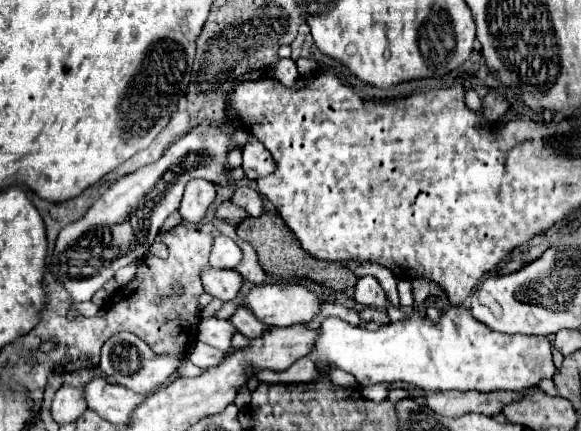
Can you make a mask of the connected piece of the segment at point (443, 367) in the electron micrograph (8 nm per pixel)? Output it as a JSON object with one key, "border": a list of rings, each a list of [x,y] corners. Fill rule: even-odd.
{"border":[[[448,306],[442,312],[438,324],[432,324],[428,318],[420,318],[418,314],[408,314],[406,320],[396,324],[386,324],[376,332],[366,330],[364,326],[352,326],[338,318],[326,318],[318,328],[316,344],[310,350],[312,362],[324,362],[330,368],[340,368],[362,384],[378,384],[378,382],[410,382],[422,390],[440,392],[440,390],[476,390],[476,392],[492,392],[492,390],[524,390],[536,386],[542,378],[552,378],[556,366],[552,362],[550,340],[544,336],[524,336],[524,334],[502,334],[494,332],[488,326],[476,322],[468,308],[464,306]]]}

